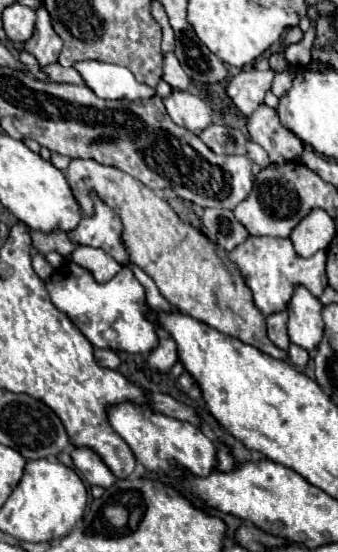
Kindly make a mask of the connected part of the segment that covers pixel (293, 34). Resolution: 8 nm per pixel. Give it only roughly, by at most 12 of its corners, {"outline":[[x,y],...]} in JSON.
{"outline":[[299,26],[290,28],[281,40],[280,52],[290,43],[300,41],[304,33]]}

